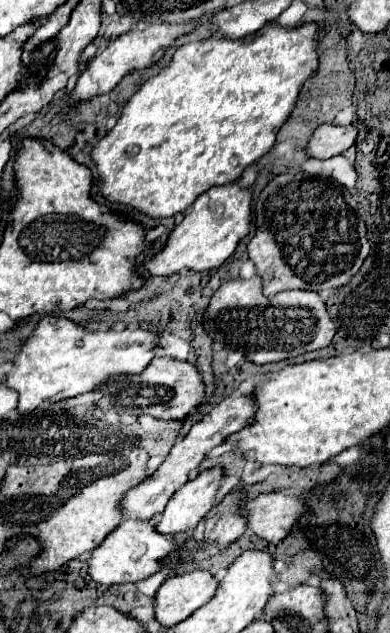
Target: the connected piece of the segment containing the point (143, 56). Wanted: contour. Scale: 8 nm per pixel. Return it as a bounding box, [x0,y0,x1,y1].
[69,22,195,104]

